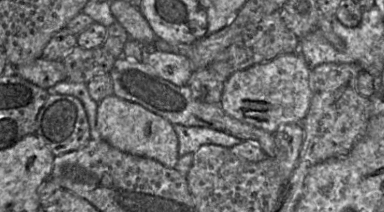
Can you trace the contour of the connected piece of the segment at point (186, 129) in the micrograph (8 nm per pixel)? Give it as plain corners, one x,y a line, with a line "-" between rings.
175,124
173,127
178,136
179,157
187,153
194,154
204,145
219,145
231,148
241,142
239,138
212,128
180,124

